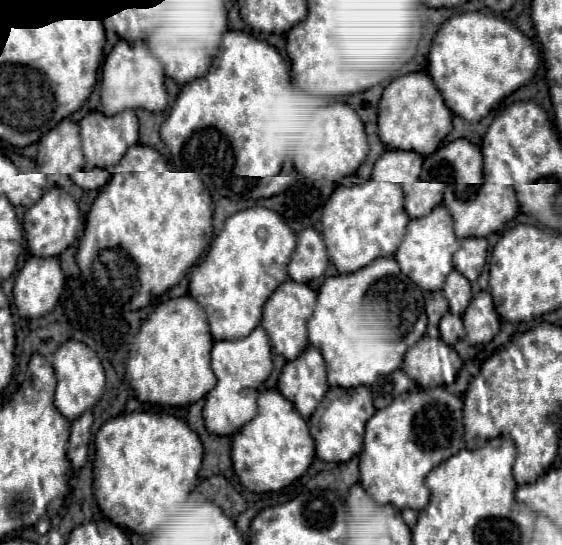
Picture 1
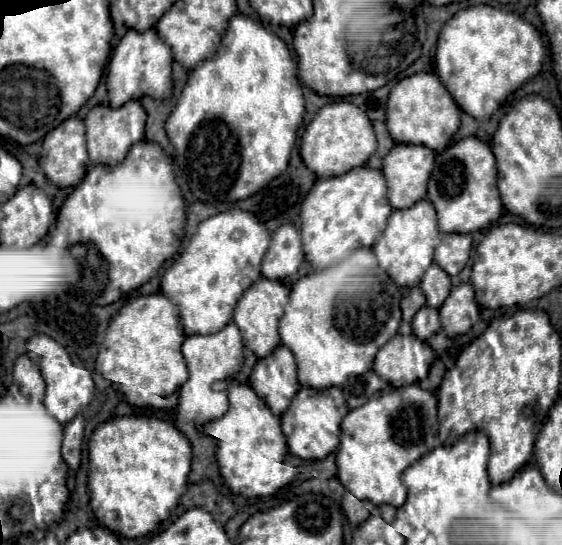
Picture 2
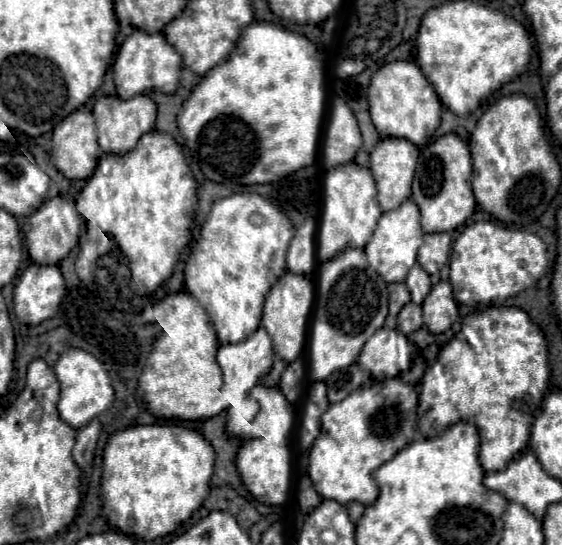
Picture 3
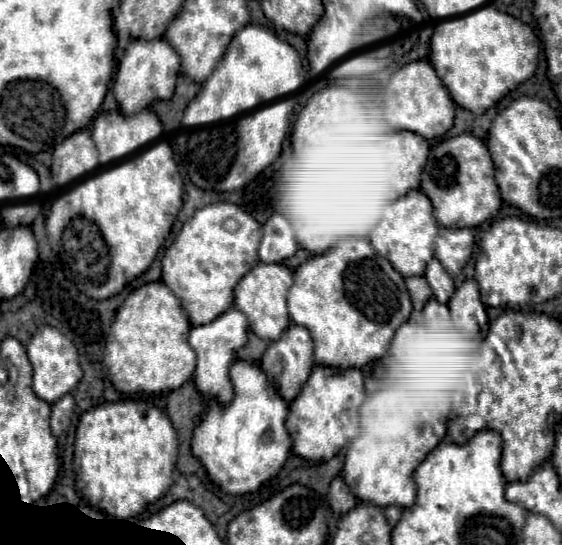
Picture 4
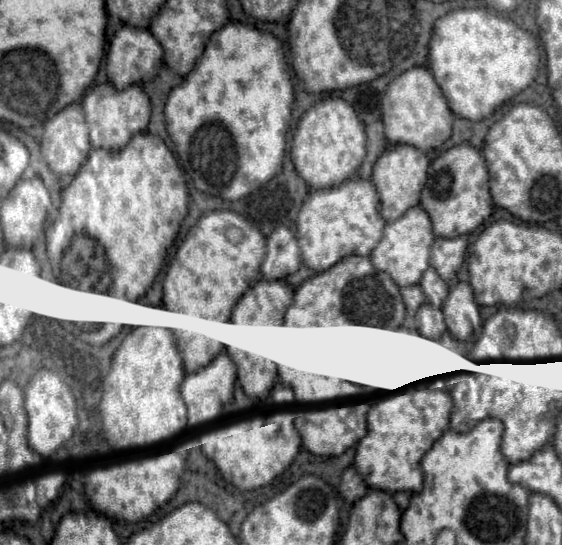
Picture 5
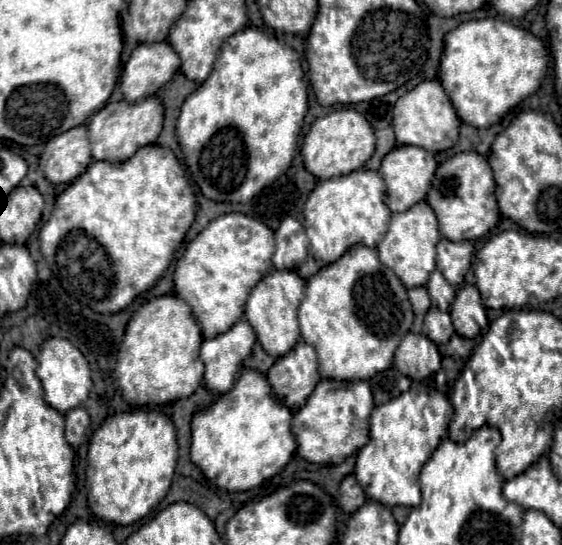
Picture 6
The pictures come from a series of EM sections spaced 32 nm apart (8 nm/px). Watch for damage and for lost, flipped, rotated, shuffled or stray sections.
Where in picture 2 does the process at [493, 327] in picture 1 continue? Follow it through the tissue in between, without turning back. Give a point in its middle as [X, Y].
[460, 315]

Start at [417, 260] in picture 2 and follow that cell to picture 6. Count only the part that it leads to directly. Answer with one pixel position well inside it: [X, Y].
[409, 251]

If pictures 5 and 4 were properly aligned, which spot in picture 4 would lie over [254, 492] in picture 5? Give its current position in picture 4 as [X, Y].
[241, 497]

